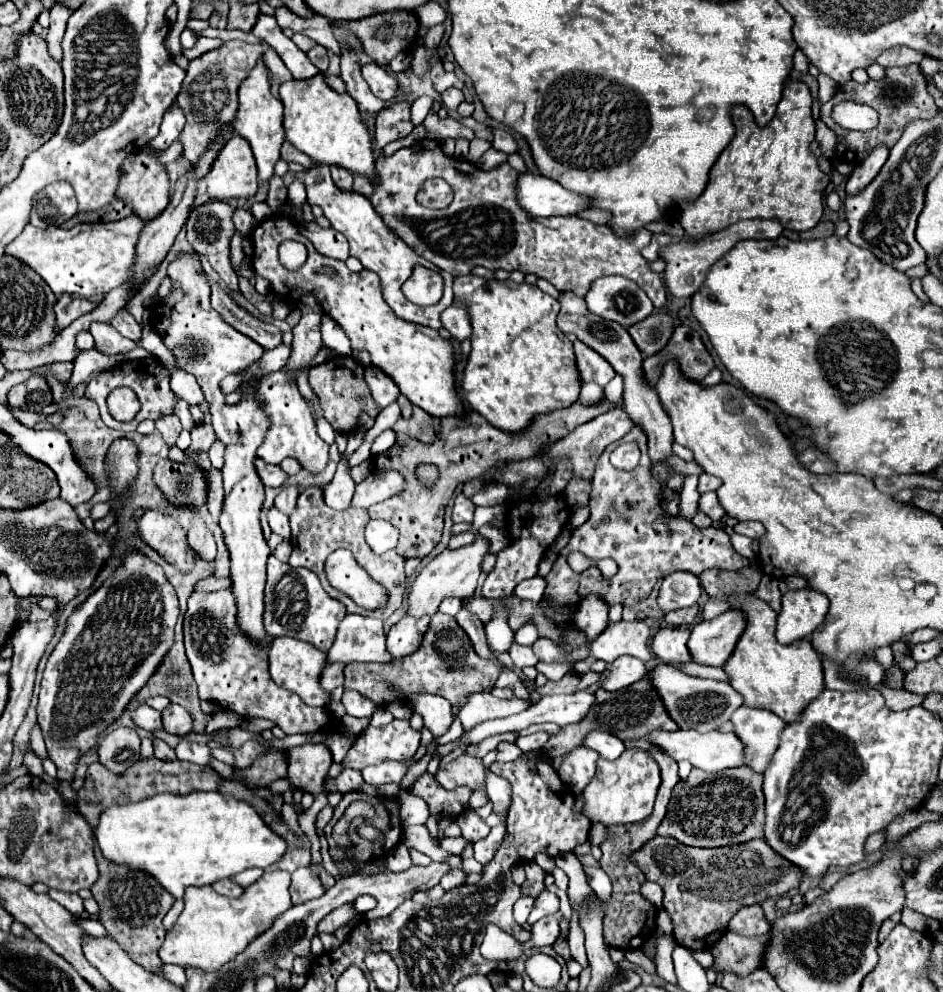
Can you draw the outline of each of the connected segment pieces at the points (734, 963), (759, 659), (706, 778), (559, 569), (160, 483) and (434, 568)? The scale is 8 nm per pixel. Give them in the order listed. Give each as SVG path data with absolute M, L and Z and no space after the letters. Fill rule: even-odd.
M771 930L761 936L739 936L733 932L725 932L721 940L713 946L713 956L715 956L715 970L723 972L735 972L735 974L749 974L757 966L761 966L765 958L765 950L769 946Z
M745 594L743 600L731 596L729 598L733 602L733 608L741 610L745 614L745 630L731 654L731 658L725 662L723 670L725 674L729 674L729 684L743 696L743 704L749 708L765 708L775 712L779 718L783 718L785 722L791 722L793 718L797 718L797 714L813 700L819 696L823 686L823 666L821 666L821 658L817 656L817 652L813 650L809 640L797 640L791 642L789 646L779 644L775 638L775 616L777 612L761 598L757 598L755 594Z
M749 766L735 768L729 774L709 774L705 770L693 768L687 780L681 780L671 796L667 814L657 828L659 836L671 836L687 846L699 848L717 848L717 846L731 846L749 842L753 838L763 838L765 826L765 796L763 796L763 774L749 770Z
M639 426L621 438L617 444L637 442L641 450L641 460L635 470L625 472L617 470L609 462L609 454L617 448L615 444L609 446L601 458L597 460L597 470L593 476L593 490L591 490L591 516L585 524L573 530L569 544L559 552L557 562L553 564L551 572L547 574L547 588L545 594L551 594L557 602L577 606L589 592L601 594L607 604L637 604L639 600L647 598L653 590L657 578L673 574L677 570L687 570L693 574L701 574L707 568L723 568L723 570L739 570L749 564L747 558L739 556L729 536L721 528L697 528L689 520L667 516L661 510L661 492L663 486L651 478L651 462L647 454L647 436ZM571 552L581 552L593 562L601 558L613 558L619 564L619 572L607 580L601 576L597 566L589 566L585 572L573 572L567 564L567 556Z
M159 460L153 470L153 482L165 500L175 506L193 506L199 510L207 502L207 474L193 460Z
M475 534L475 542L461 546L457 550L445 548L437 558L433 558L421 574L415 578L411 590L409 590L409 614L411 616L423 616L423 614L435 614L437 606L441 604L443 598L447 596L457 596L457 598L467 598L477 592L479 576L481 576L481 562L485 554L489 552L489 540L481 534Z

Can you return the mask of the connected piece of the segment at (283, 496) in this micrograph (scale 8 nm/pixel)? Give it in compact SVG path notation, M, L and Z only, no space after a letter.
M285 486L275 498L275 508L285 516L291 516L293 510L297 510L297 496L299 496L299 490L295 486Z

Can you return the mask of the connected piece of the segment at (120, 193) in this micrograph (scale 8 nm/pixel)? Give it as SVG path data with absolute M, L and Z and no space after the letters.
M141 150L129 154L129 158L125 158L121 166L121 178L119 178L115 196L121 200L127 200L133 206L133 212L137 214L137 218L141 218L143 222L157 218L157 214L161 214L161 210L165 210L165 206L169 204L169 178L167 178L165 166Z

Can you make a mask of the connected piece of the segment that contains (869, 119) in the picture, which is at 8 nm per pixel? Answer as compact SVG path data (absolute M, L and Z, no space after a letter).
M839 102L833 106L833 120L849 130L871 130L877 124L877 112L859 102Z

